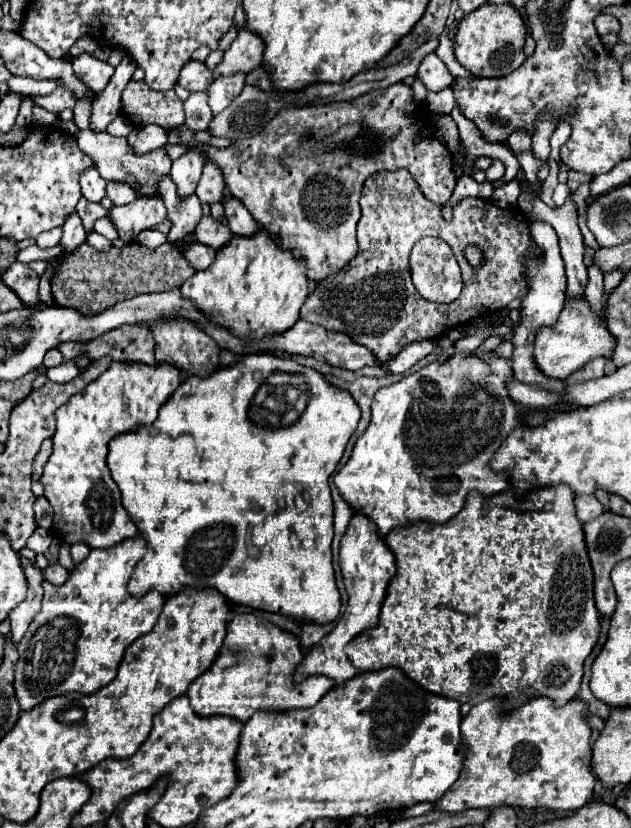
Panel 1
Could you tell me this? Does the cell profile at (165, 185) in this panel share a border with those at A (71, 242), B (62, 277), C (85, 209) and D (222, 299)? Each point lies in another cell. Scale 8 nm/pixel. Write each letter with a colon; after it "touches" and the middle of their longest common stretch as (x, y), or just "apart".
A: apart
B: touches (174, 243)
C: apart
D: apart

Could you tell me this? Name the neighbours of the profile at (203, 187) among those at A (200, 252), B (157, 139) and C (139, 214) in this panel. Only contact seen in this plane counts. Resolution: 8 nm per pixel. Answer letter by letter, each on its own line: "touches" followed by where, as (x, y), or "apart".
A: apart
B: apart
C: apart

